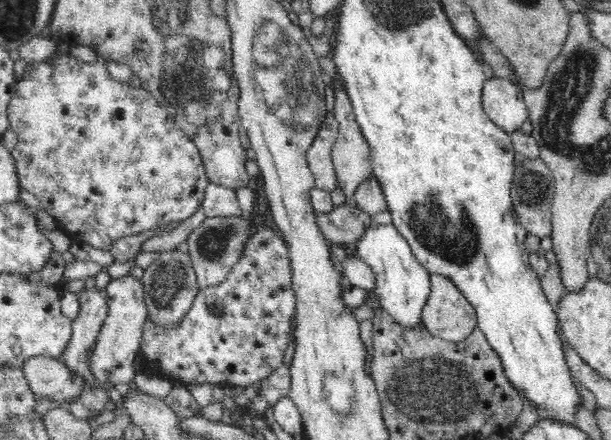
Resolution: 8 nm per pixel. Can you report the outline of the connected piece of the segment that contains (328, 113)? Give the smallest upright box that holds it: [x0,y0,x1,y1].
[306,109,338,192]

